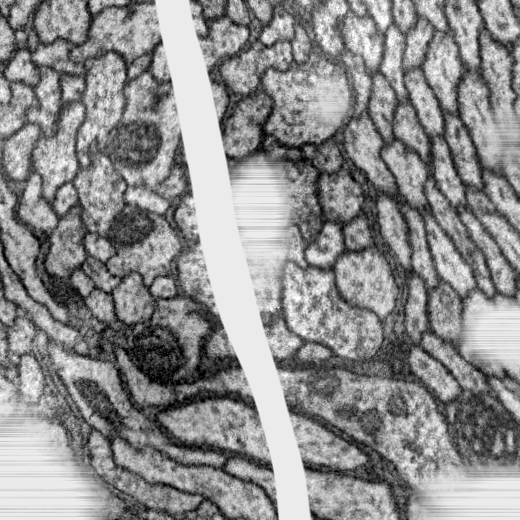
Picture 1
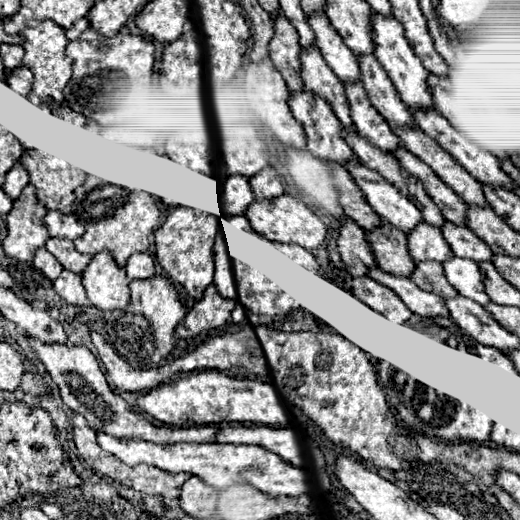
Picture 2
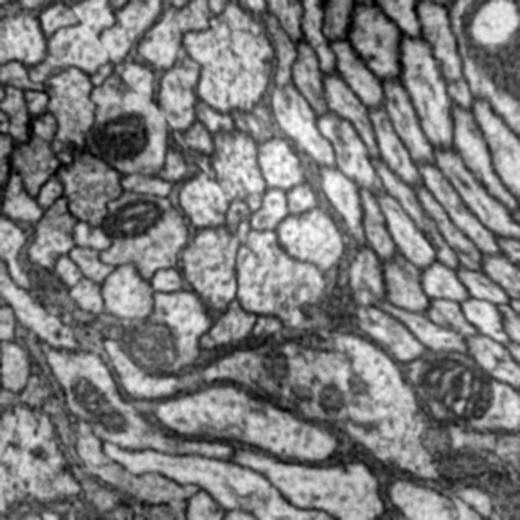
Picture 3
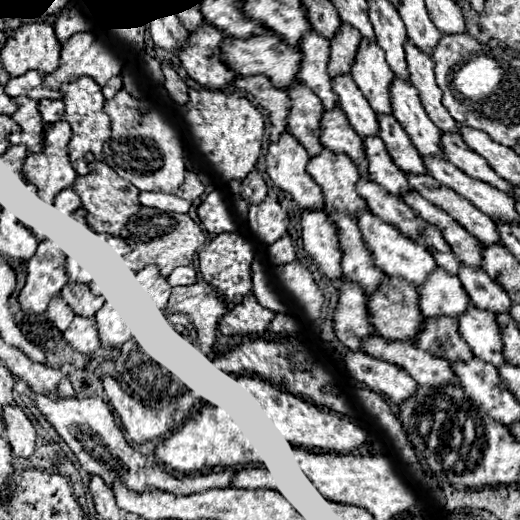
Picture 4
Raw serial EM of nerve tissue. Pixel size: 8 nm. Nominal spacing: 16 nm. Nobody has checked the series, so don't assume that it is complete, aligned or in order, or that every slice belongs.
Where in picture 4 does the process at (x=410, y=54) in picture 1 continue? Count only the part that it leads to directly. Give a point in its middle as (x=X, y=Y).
(x=346, y=46)

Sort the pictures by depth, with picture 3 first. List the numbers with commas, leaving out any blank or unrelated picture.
3, 2, 4, 1

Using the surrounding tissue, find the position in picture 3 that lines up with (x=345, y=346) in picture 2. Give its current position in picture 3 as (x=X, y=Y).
(x=364, y=348)

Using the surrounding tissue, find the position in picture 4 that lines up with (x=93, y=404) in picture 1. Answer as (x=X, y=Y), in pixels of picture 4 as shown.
(x=88, y=449)

